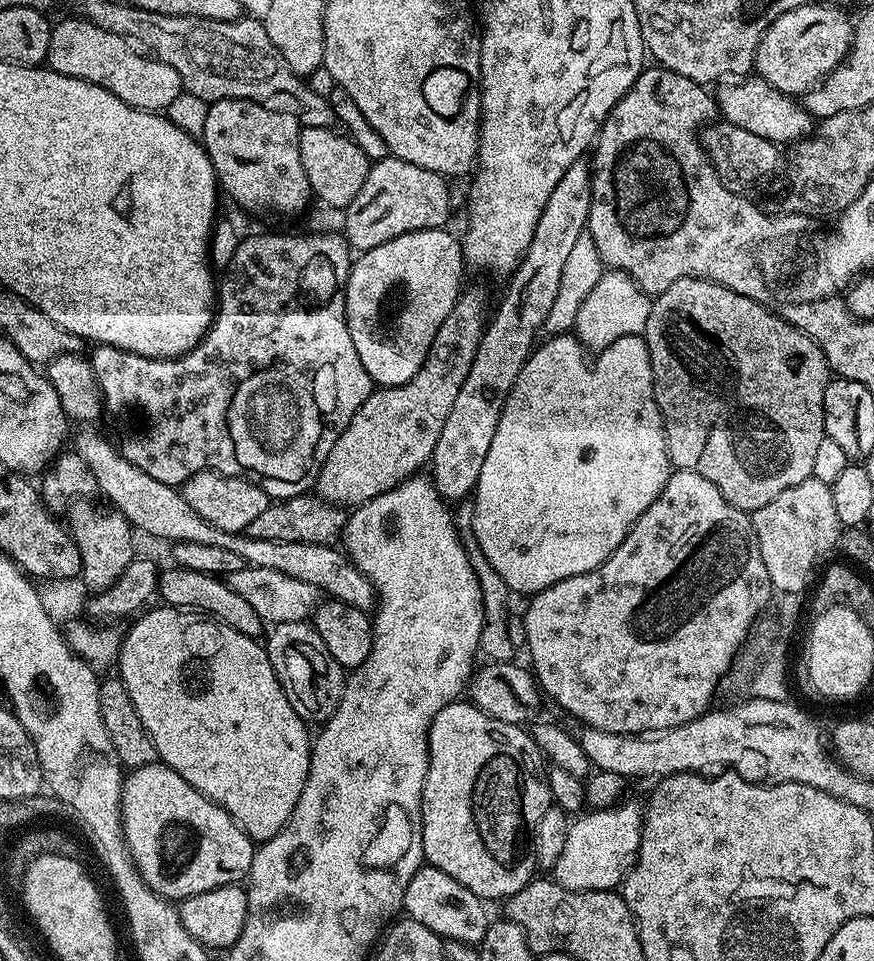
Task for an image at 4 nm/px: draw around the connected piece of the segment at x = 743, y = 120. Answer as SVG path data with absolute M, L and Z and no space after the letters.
M740 78L725 83L715 89L714 99L719 115L727 123L742 126L742 130L750 130L750 134L758 134L777 146L791 145L809 135L814 128L814 118L799 99L774 90L759 78Z

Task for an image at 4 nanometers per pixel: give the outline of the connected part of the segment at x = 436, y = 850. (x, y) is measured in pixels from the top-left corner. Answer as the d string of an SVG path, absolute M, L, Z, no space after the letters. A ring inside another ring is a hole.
M463 699L442 706L428 731L428 773L422 790L420 825L424 859L480 900L516 896L537 875L532 845L542 814L553 807L546 779L546 760L531 735L519 724L507 724Z

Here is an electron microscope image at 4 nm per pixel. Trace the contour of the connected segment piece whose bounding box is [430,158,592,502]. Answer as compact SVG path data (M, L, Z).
M581 158L573 162L562 178L558 178L554 194L546 198L546 210L542 210L542 218L538 218L534 238L530 238L526 254L507 281L508 289L500 305L497 308L495 305L494 315L487 321L470 374L466 374L466 382L462 382L454 406L450 406L446 426L442 426L442 434L438 434L430 461L430 479L445 501L461 502L475 493L478 474L482 474L494 430L498 430L498 418L502 418L510 390L533 351L536 335L541 335L546 314L550 314L550 305L558 294L566 257L574 242L585 235L591 201L592 169L587 159Z

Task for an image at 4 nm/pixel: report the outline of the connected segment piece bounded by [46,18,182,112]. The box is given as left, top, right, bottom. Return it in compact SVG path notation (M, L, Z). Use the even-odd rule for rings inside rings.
M83 18L75 19L57 23L52 29L46 64L53 72L102 86L122 98L122 102L147 112L167 110L170 102L178 98L182 90L178 70L170 70L166 62L151 54L134 51L118 34L110 34L110 30L102 30Z

